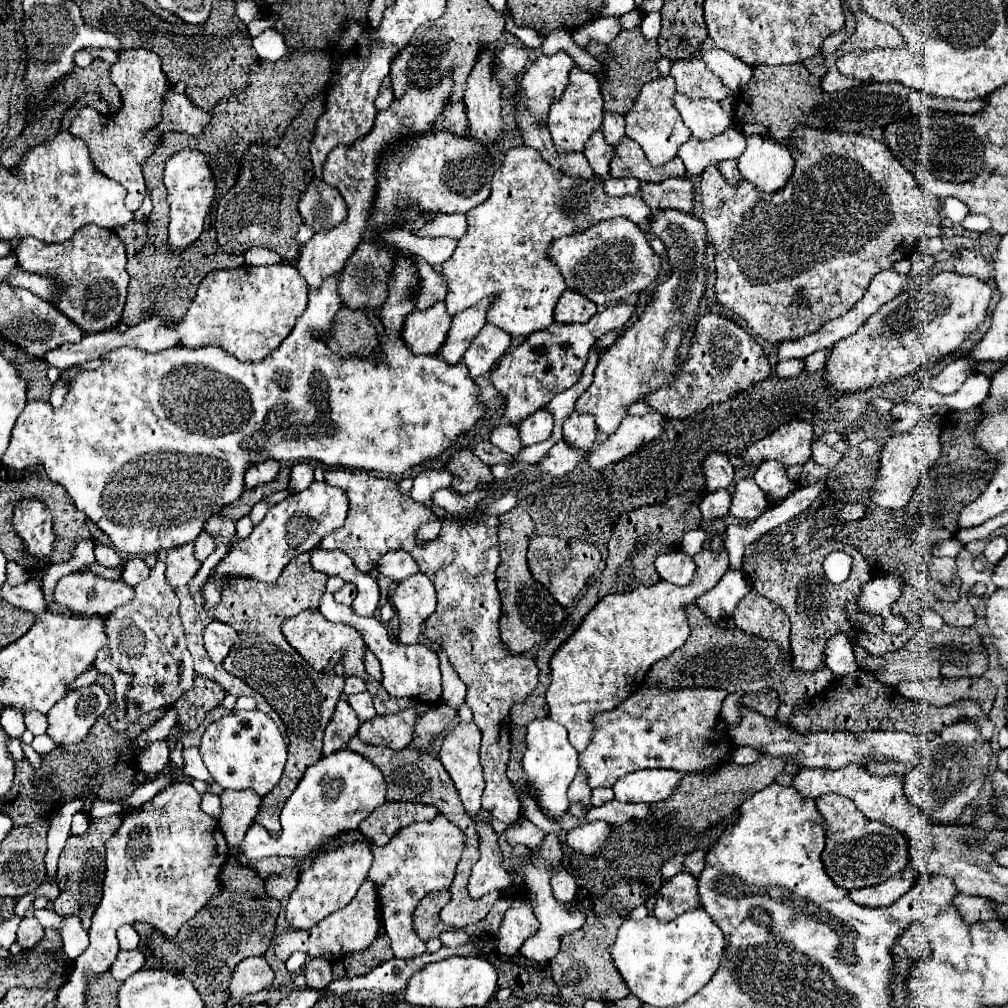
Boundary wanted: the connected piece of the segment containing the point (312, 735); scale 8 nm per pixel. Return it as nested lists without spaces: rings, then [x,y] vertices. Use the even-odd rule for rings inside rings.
[[[304,552],[304,554],[296,556],[288,564],[288,568],[284,570],[284,574],[280,576],[280,580],[276,584],[264,584],[264,582],[256,582],[256,580],[226,580],[224,582],[222,604],[218,604],[216,608],[204,608],[210,618],[230,624],[238,632],[238,636],[240,636],[240,642],[236,642],[234,650],[230,650],[230,654],[226,656],[226,660],[222,664],[224,670],[230,672],[230,674],[234,674],[234,676],[238,676],[238,678],[242,678],[250,688],[254,688],[256,692],[260,692],[266,698],[266,702],[280,714],[280,718],[282,718],[282,722],[286,726],[286,734],[288,734],[288,740],[290,740],[288,742],[286,774],[280,780],[280,784],[268,796],[262,798],[260,810],[258,810],[258,814],[254,818],[254,822],[262,824],[274,837],[278,837],[281,834],[280,812],[282,812],[282,806],[286,804],[286,800],[290,798],[290,794],[296,790],[296,786],[302,780],[306,768],[322,758],[322,736],[324,736],[324,728],[326,728],[326,724],[330,722],[330,718],[334,714],[336,702],[342,696],[342,688],[344,688],[346,679],[350,677],[346,672],[343,672],[342,676],[334,674],[332,670],[328,670],[328,672],[316,672],[288,644],[288,640],[282,634],[282,622],[284,620],[300,614],[302,610],[316,610],[318,608],[318,602],[320,602],[320,598],[322,598],[322,594],[326,590],[326,580],[328,580],[328,576],[324,572],[314,570],[312,564],[310,564],[310,554]]]

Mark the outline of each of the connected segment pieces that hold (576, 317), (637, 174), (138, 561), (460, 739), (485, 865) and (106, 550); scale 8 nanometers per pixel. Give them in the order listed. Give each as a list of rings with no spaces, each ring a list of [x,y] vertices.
[[[564,292],[554,308],[554,320],[560,324],[584,324],[596,314],[596,304],[590,300],[584,300],[584,296],[576,292]]]
[[[624,138],[620,146],[616,146],[616,154],[610,164],[610,176],[614,178],[638,178],[648,182],[662,182],[672,176],[684,176],[684,164],[680,158],[674,158],[666,162],[664,166],[652,166],[640,148],[632,138]]]
[[[128,558],[126,560],[126,566],[124,566],[124,574],[122,574],[122,580],[130,586],[136,586],[138,582],[142,582],[144,578],[148,578],[150,574],[150,568],[146,566],[146,562],[142,558]]]
[[[458,722],[444,738],[442,746],[440,746],[440,762],[442,766],[446,768],[446,772],[450,774],[450,778],[454,780],[458,792],[460,792],[460,798],[464,802],[464,808],[470,812],[470,814],[478,814],[480,810],[480,796],[482,796],[482,790],[484,790],[484,776],[482,776],[482,766],[478,762],[478,748],[480,748],[480,730],[474,722],[470,724],[462,724]]]
[[[480,820],[480,860],[472,868],[472,876],[468,882],[468,894],[473,899],[479,899],[492,890],[508,890],[512,878],[504,872],[502,866],[502,852],[496,844],[496,834],[492,832],[490,824]]]
[[[100,542],[94,546],[94,554],[96,554],[96,562],[106,566],[106,568],[114,568],[122,562],[122,558],[116,554],[114,548],[110,548],[106,544],[100,544]]]

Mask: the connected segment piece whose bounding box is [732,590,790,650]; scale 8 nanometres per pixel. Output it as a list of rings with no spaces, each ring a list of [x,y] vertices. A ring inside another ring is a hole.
[[[750,590],[734,610],[734,624],[762,638],[778,640],[784,650],[788,650],[790,636],[790,618],[782,608],[772,604],[768,598],[760,596],[756,590]]]

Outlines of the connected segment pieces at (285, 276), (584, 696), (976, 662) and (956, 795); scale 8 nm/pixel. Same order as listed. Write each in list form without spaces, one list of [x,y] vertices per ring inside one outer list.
[[[288,264],[274,266],[240,266],[234,270],[214,270],[210,272],[198,288],[198,294],[188,308],[182,322],[174,322],[168,316],[152,316],[126,332],[108,330],[86,334],[78,344],[64,344],[48,352],[46,362],[58,370],[82,364],[88,360],[102,358],[110,350],[130,346],[146,352],[160,352],[172,346],[220,346],[242,362],[258,362],[272,354],[282,340],[292,332],[296,318],[302,316],[308,306],[308,284],[300,272]]]
[[[704,548],[700,554],[693,556],[698,564],[696,576],[686,586],[674,586],[668,582],[658,582],[654,586],[638,586],[628,594],[608,594],[604,596],[592,612],[584,618],[580,628],[556,650],[556,654],[550,660],[550,686],[546,690],[546,704],[550,710],[550,718],[562,724],[568,730],[568,740],[577,750],[582,752],[588,746],[588,740],[592,738],[592,720],[596,712],[610,710],[618,706],[628,694],[636,692],[644,684],[644,676],[650,670],[650,666],[662,658],[666,658],[670,652],[680,648],[686,638],[690,636],[690,626],[686,618],[686,606],[694,604],[698,596],[712,590],[718,580],[728,570],[728,552],[716,554],[710,548]]]
[[[922,628],[902,648],[894,652],[872,656],[866,648],[856,646],[854,654],[860,668],[872,668],[876,672],[876,678],[890,686],[898,686],[902,680],[920,680],[922,676],[982,676],[988,670],[988,660],[984,660],[986,646],[982,644],[982,638],[974,628]]]
[[[962,718],[940,732],[934,734],[934,740],[920,754],[920,764],[906,774],[904,792],[906,798],[920,806],[920,810],[938,816],[938,820],[946,822],[962,808],[966,808],[980,792],[988,778],[988,764],[994,750],[990,740],[984,740],[978,728],[976,718]]]

